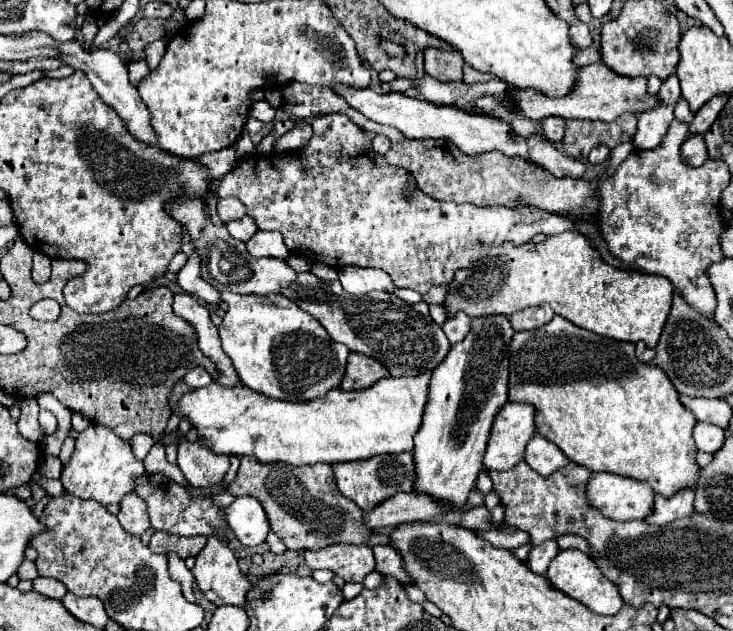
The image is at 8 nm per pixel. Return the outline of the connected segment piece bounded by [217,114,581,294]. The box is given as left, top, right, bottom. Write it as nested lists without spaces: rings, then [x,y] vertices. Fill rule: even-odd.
[[[327,114],[327,116],[321,116],[321,118],[315,118],[313,120],[313,138],[309,140],[309,144],[301,150],[295,150],[295,152],[285,152],[285,154],[269,154],[269,156],[251,156],[249,160],[245,162],[239,162],[231,172],[227,172],[225,176],[221,176],[221,184],[217,188],[217,198],[227,198],[227,196],[235,196],[239,198],[245,208],[247,208],[247,214],[251,218],[255,218],[255,224],[263,230],[279,230],[283,234],[283,240],[285,240],[285,246],[289,248],[289,252],[301,252],[305,254],[307,258],[311,258],[313,262],[321,262],[321,264],[327,264],[331,268],[339,268],[341,266],[361,266],[361,268],[381,268],[385,270],[397,288],[411,288],[411,290],[417,290],[419,294],[425,294],[429,286],[435,286],[435,284],[449,284],[455,276],[455,272],[459,268],[471,268],[479,258],[483,258],[487,254],[487,250],[491,246],[499,246],[503,242],[513,242],[513,244],[523,244],[527,242],[529,238],[533,238],[535,234],[545,234],[545,236],[551,236],[551,234],[561,234],[561,232],[577,232],[581,234],[581,230],[577,228],[577,222],[573,222],[569,216],[563,216],[563,214],[549,214],[537,206],[515,206],[515,208],[507,208],[507,206],[487,206],[487,208],[479,208],[479,206],[471,206],[471,204],[455,204],[455,202],[439,202],[439,200],[433,200],[429,198],[427,194],[423,194],[421,190],[415,190],[413,198],[411,200],[405,200],[401,196],[403,192],[403,186],[407,182],[407,170],[403,168],[393,168],[385,162],[383,156],[375,154],[371,150],[371,142],[365,140],[363,136],[363,130],[353,124],[345,114]]]

